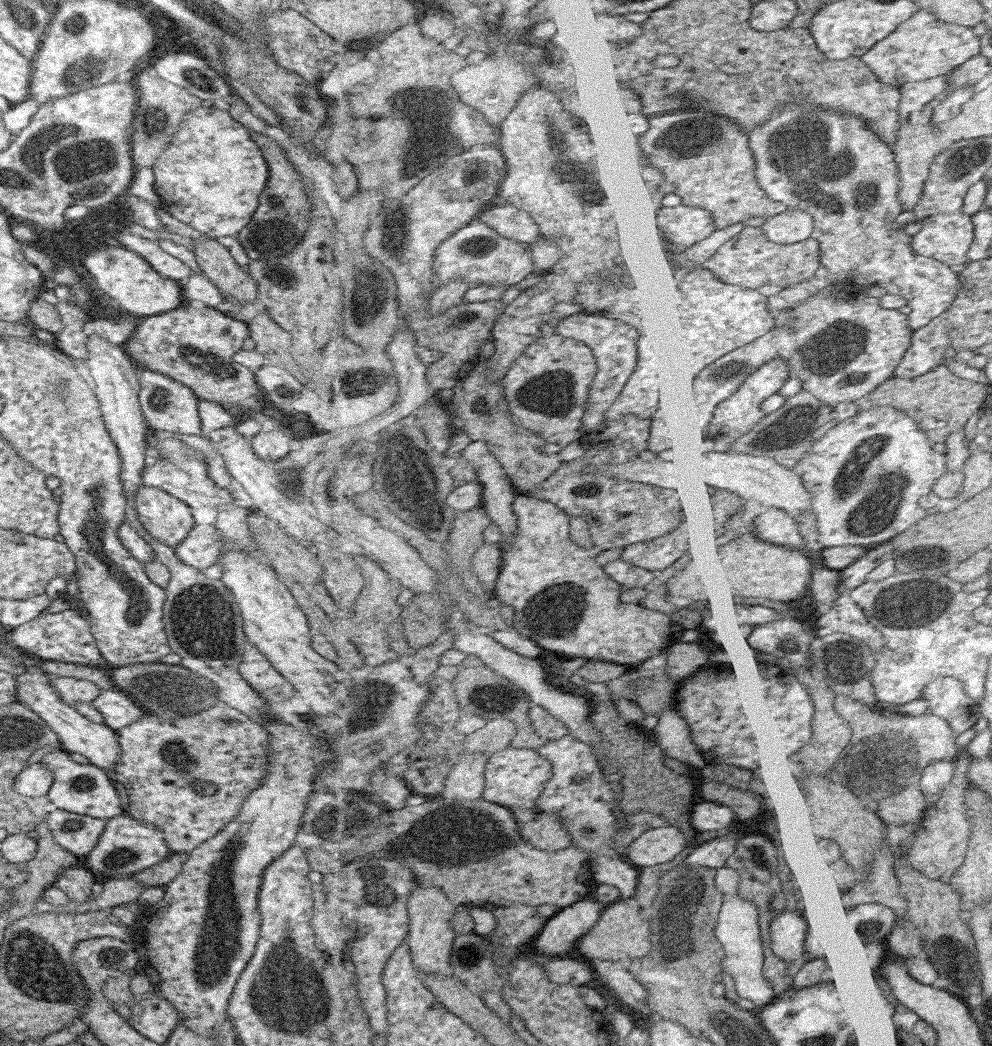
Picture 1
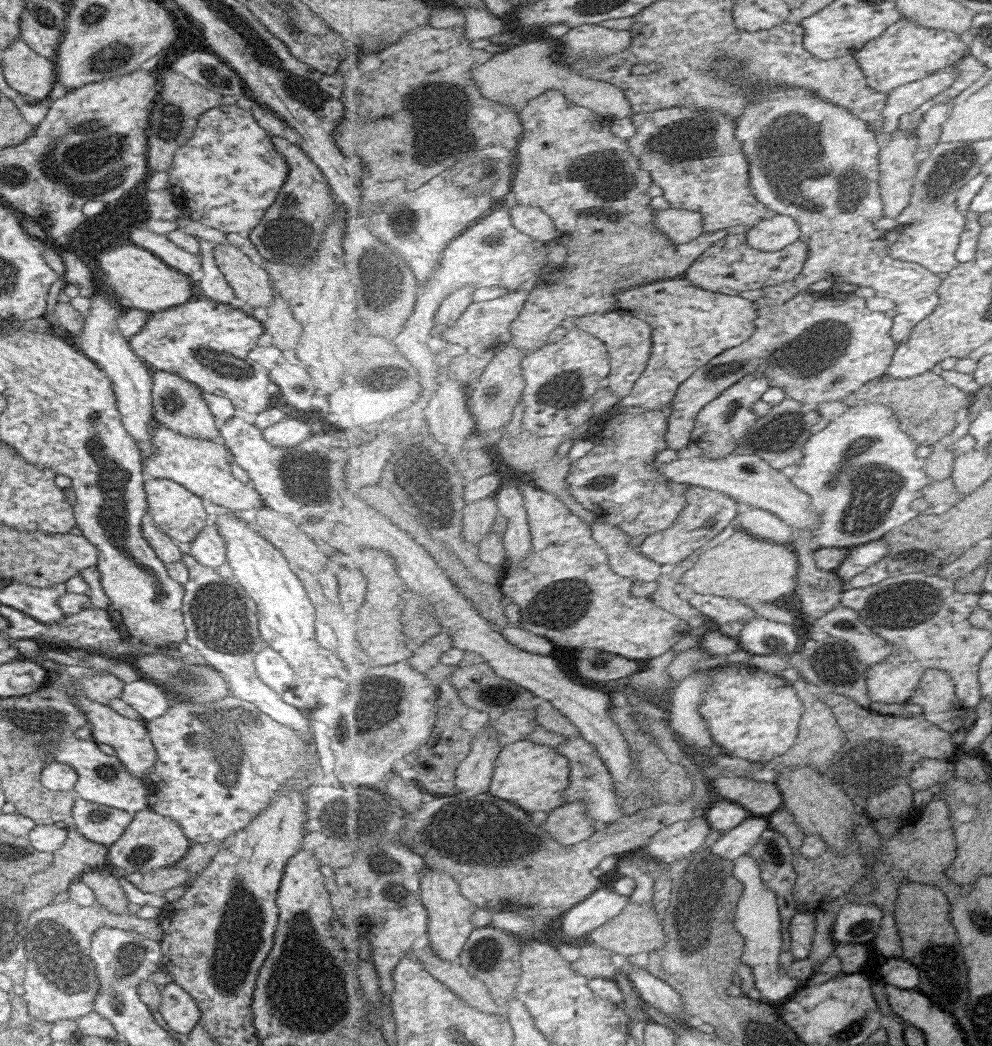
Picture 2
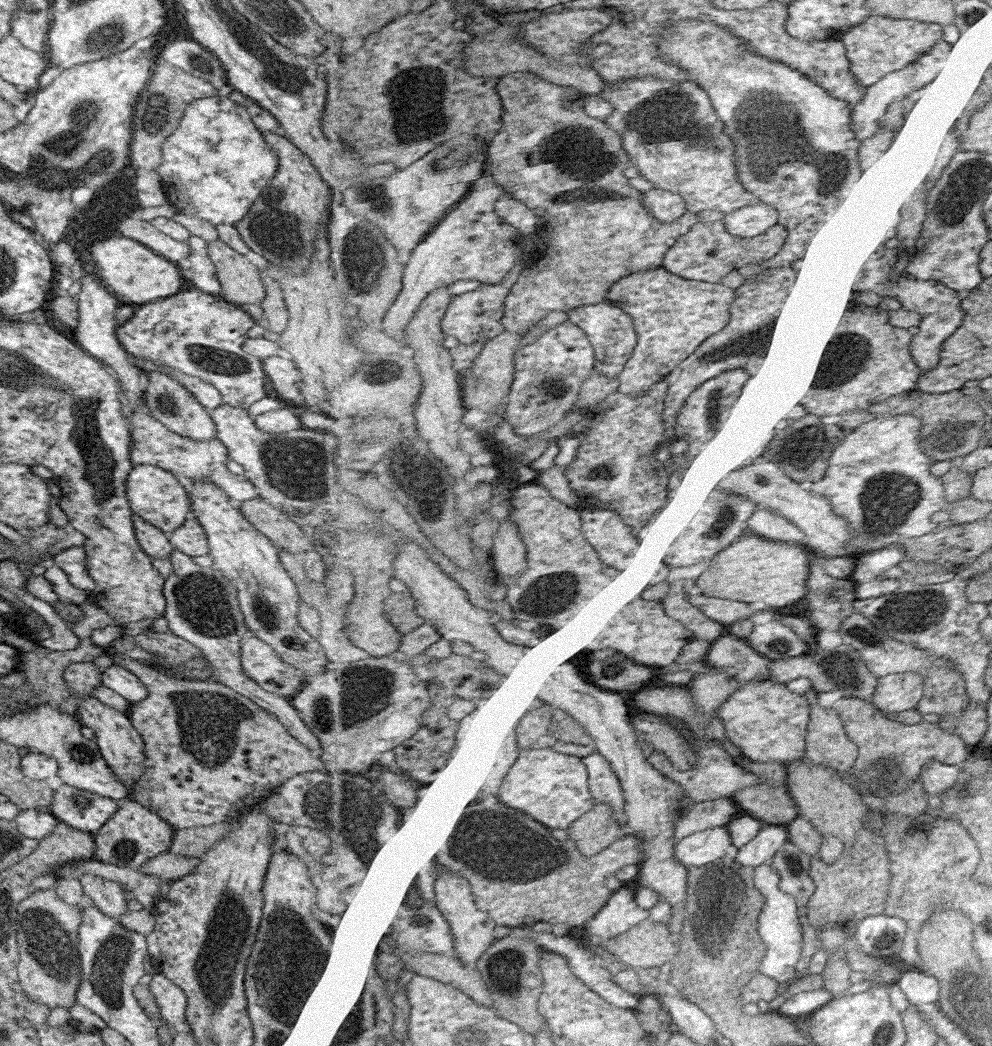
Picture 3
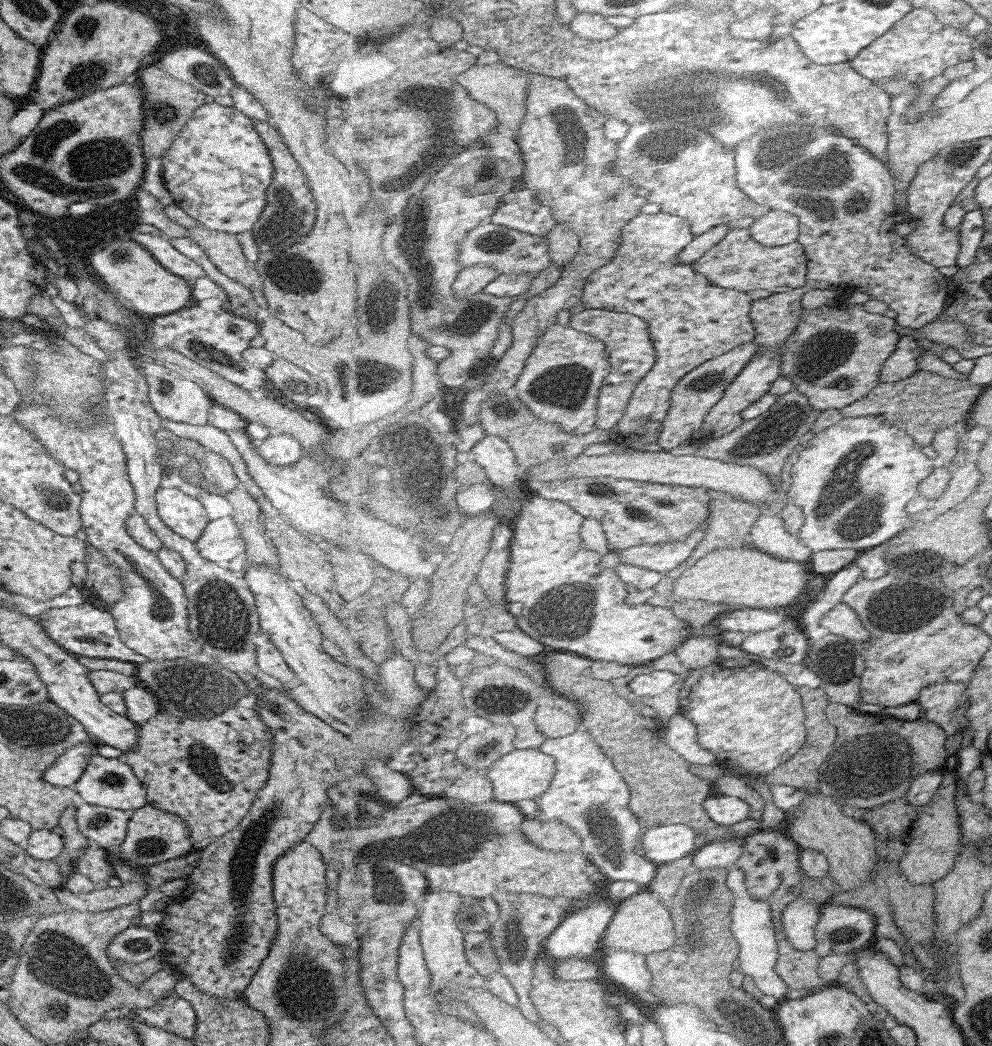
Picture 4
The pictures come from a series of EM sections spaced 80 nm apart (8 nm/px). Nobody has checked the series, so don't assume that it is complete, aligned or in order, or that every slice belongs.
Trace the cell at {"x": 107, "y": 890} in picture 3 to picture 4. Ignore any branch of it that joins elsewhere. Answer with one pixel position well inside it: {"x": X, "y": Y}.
{"x": 92, "y": 864}

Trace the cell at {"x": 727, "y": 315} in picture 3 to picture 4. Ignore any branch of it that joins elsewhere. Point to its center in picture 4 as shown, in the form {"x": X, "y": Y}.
{"x": 691, "y": 321}

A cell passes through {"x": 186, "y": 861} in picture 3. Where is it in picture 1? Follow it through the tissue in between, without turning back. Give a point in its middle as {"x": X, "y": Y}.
{"x": 116, "y": 892}

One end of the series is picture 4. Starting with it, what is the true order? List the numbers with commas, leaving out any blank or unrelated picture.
4, 1, 2, 3

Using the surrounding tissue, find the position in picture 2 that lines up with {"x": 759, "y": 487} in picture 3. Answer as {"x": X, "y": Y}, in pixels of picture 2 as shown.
{"x": 745, "y": 477}

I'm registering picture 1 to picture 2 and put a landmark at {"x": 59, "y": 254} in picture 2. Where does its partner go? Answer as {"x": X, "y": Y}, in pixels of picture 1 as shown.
{"x": 49, "y": 257}

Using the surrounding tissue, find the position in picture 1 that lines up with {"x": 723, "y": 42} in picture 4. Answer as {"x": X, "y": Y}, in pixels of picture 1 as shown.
{"x": 738, "y": 38}

